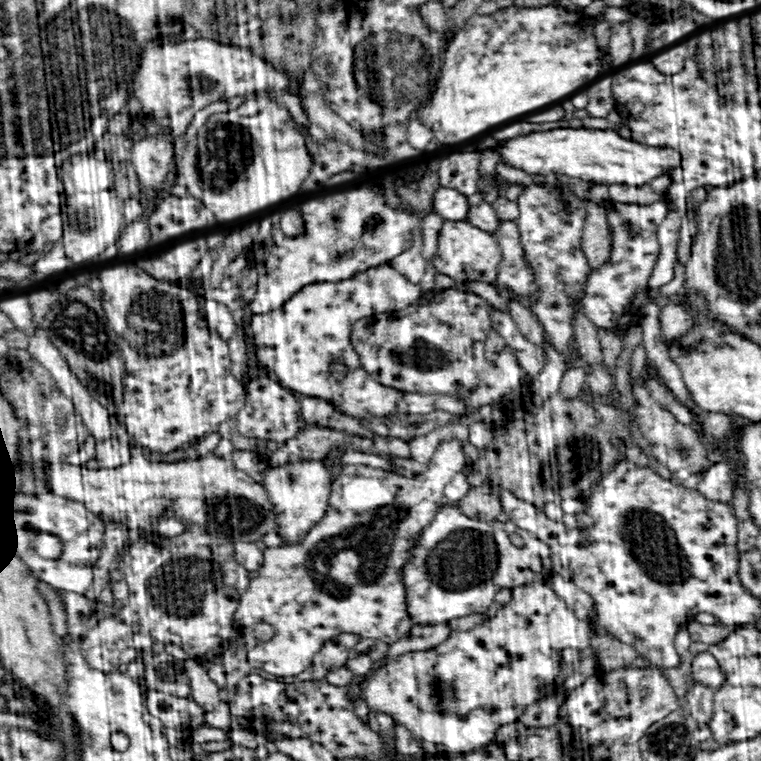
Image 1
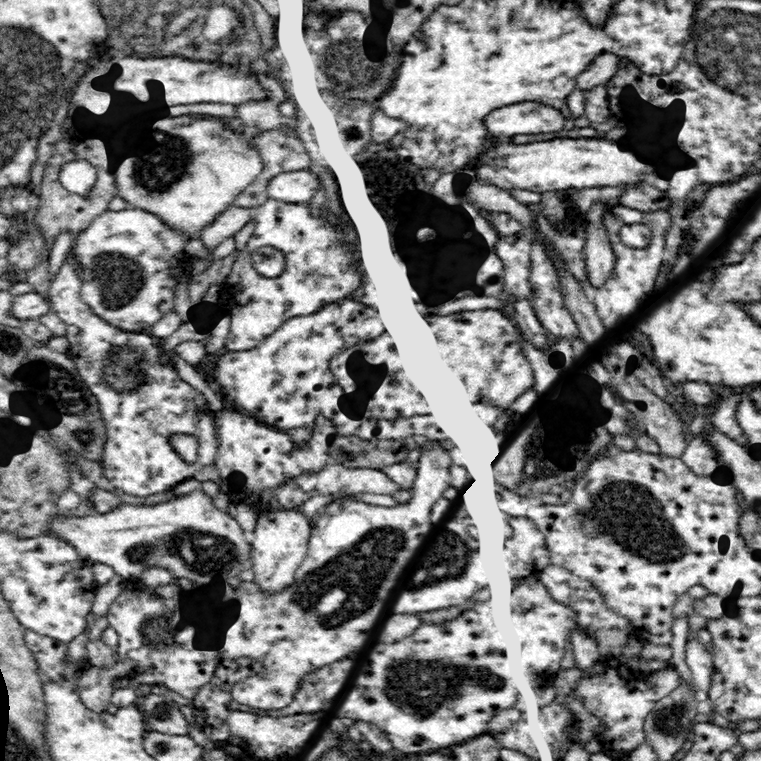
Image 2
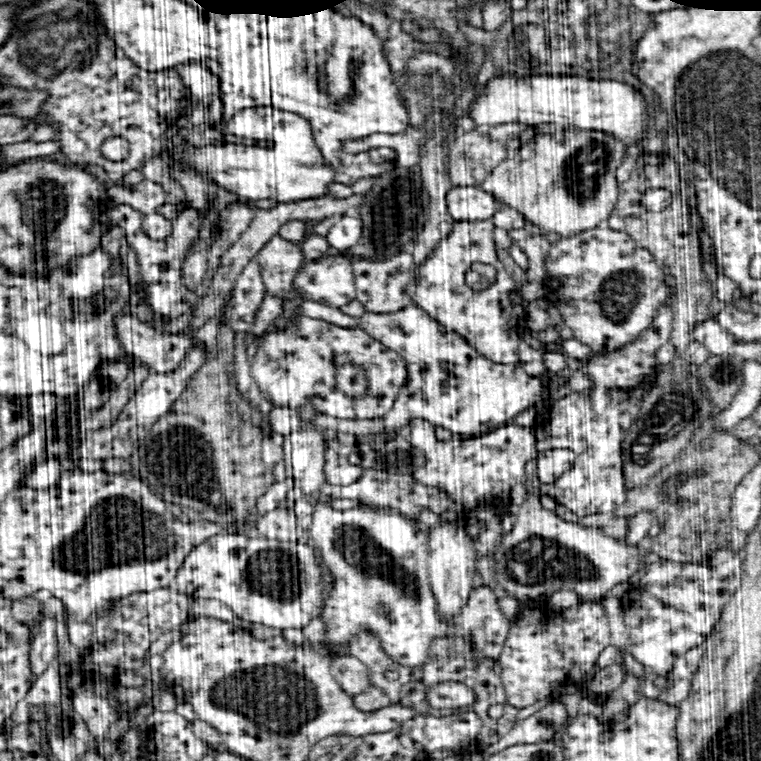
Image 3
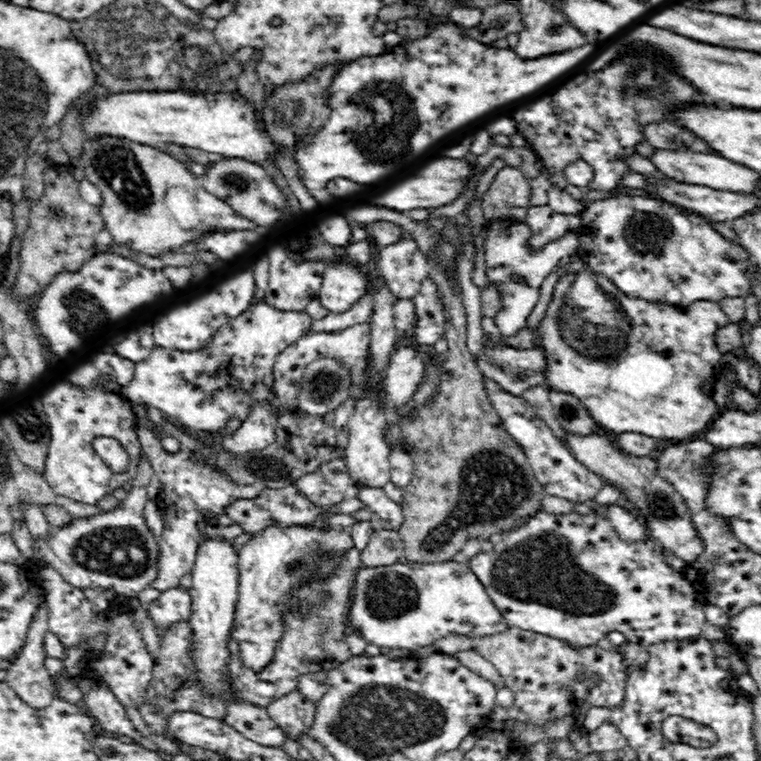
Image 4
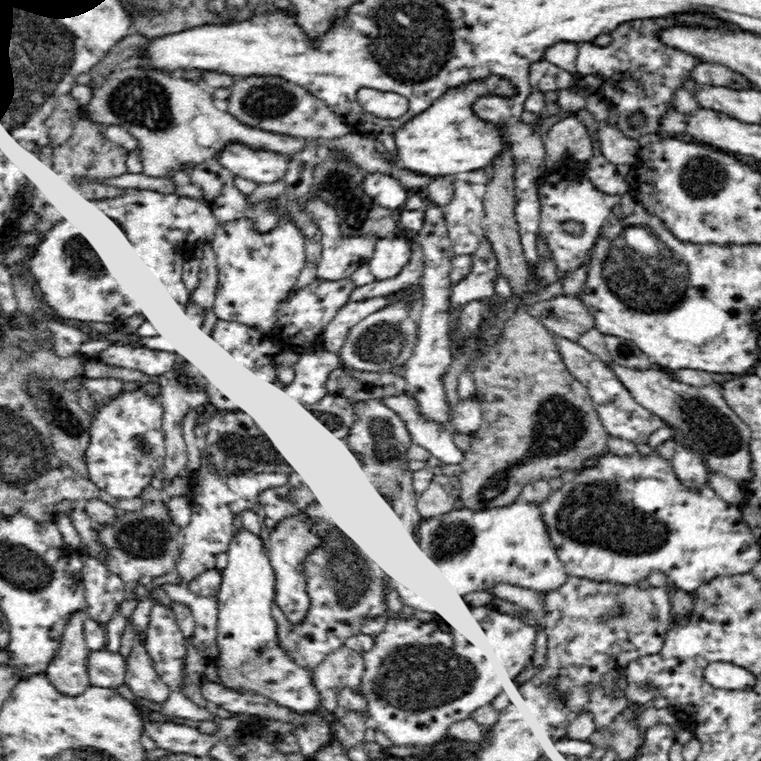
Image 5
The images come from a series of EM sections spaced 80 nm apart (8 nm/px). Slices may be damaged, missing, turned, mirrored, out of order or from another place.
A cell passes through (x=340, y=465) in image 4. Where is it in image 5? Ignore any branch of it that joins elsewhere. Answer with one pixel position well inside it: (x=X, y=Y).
(x=346, y=580)

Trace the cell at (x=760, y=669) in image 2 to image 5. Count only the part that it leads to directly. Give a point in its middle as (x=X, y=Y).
(x=745, y=737)

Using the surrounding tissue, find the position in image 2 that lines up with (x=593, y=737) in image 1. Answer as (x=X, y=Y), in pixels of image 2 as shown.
(x=598, y=722)

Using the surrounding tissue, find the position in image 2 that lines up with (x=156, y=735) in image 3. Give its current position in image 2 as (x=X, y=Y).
(x=565, y=723)

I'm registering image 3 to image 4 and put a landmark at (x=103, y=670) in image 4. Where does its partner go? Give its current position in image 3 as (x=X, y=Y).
(x=551, y=677)

